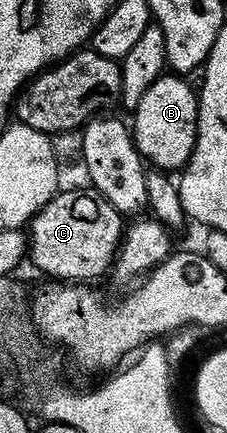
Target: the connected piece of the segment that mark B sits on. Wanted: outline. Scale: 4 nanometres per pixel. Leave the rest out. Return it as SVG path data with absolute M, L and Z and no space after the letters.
M163 73L152 85L148 85L148 93L140 97L138 106L133 108L134 123L132 134L135 149L151 168L167 173L178 173L190 161L194 151L194 142L198 140L198 97L195 88L190 88L185 78L173 73Z

